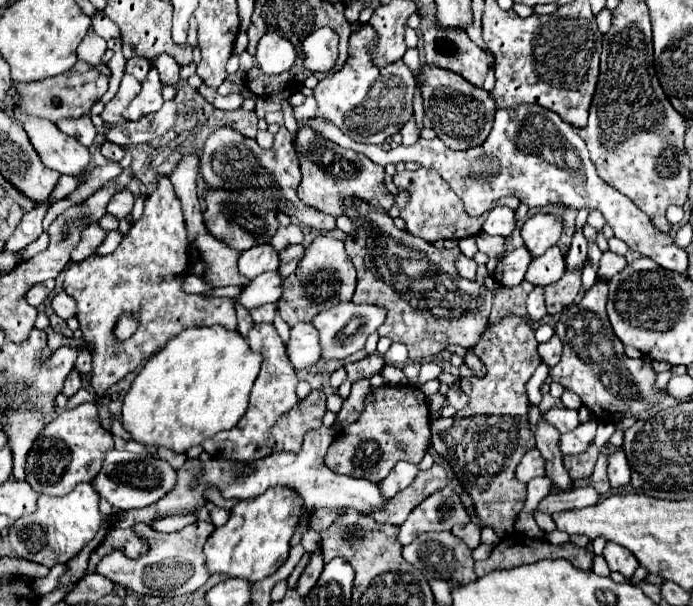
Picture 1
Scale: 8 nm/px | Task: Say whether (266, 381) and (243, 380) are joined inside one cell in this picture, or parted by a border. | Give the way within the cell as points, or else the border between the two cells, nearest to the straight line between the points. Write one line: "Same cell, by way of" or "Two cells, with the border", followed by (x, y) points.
Two cells, with the border (222, 431), (234, 428), (247, 411), (251, 390), (260, 372), (262, 356), (251, 350), (247, 339)

